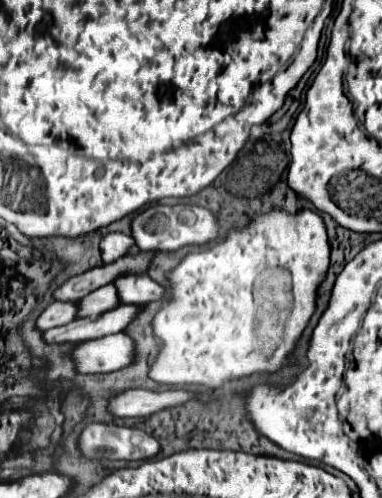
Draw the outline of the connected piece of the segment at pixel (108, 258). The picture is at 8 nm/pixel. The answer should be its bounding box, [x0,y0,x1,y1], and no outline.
[100,233,134,263]

